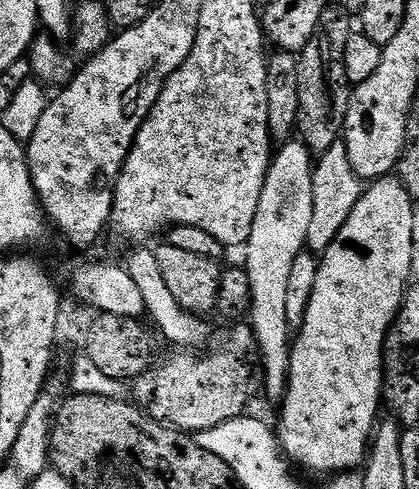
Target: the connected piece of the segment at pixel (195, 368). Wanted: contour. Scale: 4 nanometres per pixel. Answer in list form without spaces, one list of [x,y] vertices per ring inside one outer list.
[[[242,322],[234,328],[229,328],[221,337],[214,339],[202,356],[193,350],[177,350],[166,364],[150,366],[143,375],[136,377],[137,400],[136,403],[147,407],[147,414],[159,424],[172,426],[186,434],[196,434],[214,428],[215,426],[234,420],[236,416],[246,415],[249,399],[252,398],[263,384],[263,373],[259,363],[257,339],[252,327]]]

